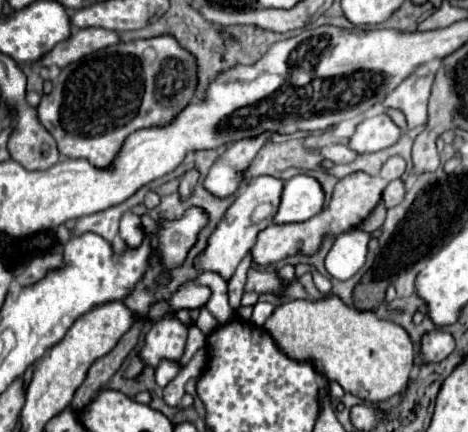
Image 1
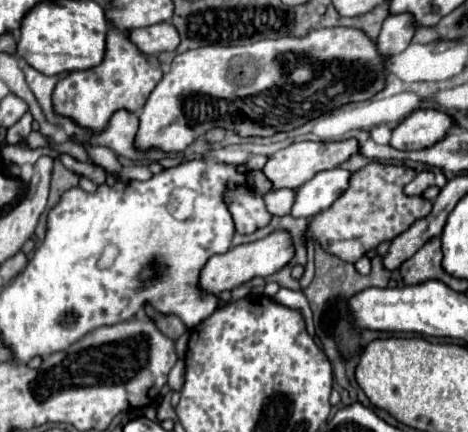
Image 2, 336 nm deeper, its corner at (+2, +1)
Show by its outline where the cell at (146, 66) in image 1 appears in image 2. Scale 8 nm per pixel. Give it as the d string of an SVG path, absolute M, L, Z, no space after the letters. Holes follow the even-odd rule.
M109 27L107 33L107 53L101 65L85 71L73 71L63 77L55 87L55 111L75 119L81 127L89 127L95 133L107 127L109 117L119 107L127 107L129 111L137 111L145 105L149 93L155 89L163 71L159 67L157 57L141 53L129 39L129 31L121 31L117 27Z

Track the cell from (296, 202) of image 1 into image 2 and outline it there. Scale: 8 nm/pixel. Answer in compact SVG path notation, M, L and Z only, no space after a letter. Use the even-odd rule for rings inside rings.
M341 167L321 171L311 181L299 187L295 205L291 209L293 217L313 217L325 209L329 209L335 199L345 193L349 187L351 171L345 171Z

